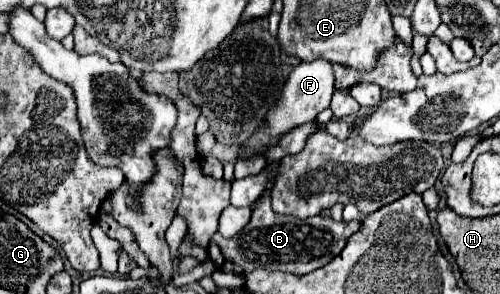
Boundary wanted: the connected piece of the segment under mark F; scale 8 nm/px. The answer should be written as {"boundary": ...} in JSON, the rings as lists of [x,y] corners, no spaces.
{"boundary":[[[316,59],[316,61],[300,61],[292,73],[288,75],[284,89],[282,89],[282,97],[278,99],[278,105],[274,105],[274,109],[270,109],[270,113],[266,113],[266,121],[262,121],[262,125],[258,127],[256,133],[250,135],[250,139],[244,143],[242,151],[228,163],[224,164],[224,179],[226,181],[234,181],[234,167],[238,159],[248,159],[252,155],[264,153],[270,145],[276,145],[280,141],[282,135],[290,133],[292,129],[296,129],[298,125],[304,125],[308,121],[314,121],[316,115],[324,109],[328,109],[330,99],[334,93],[334,73],[332,73],[332,63],[326,59]]]}

